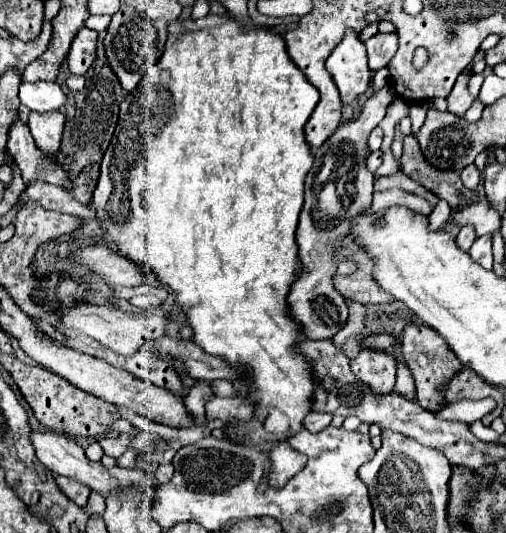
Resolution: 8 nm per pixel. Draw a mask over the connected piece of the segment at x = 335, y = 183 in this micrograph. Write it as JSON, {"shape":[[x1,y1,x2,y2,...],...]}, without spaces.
{"shape":[[390,86,372,94,362,106,360,114,356,114,354,120,340,124,336,132,314,152,314,164,306,176,306,200,296,230,300,260,302,266,306,266,306,274,302,274,302,278,292,284,286,298,288,312,306,338,332,338,348,322,348,306,344,298,334,290,334,286,330,286,330,278,336,274,334,248,340,246,344,236,348,234,350,220,372,204,374,176,366,170,364,164,366,156,370,154,366,142,370,132,384,118,386,108,394,98,395,94]]}

